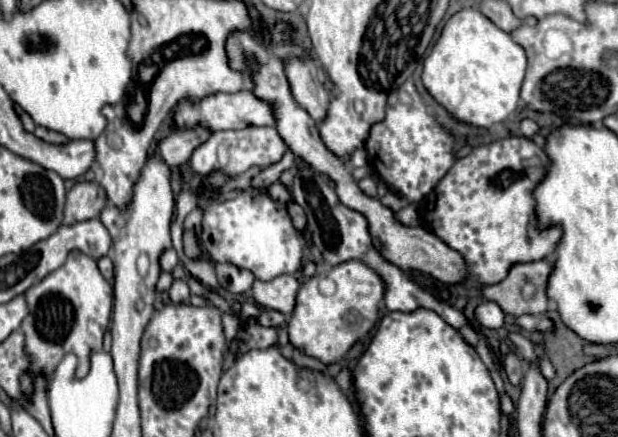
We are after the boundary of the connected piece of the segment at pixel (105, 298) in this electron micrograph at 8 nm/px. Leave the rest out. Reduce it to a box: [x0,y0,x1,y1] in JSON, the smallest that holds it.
[21,251,113,379]

